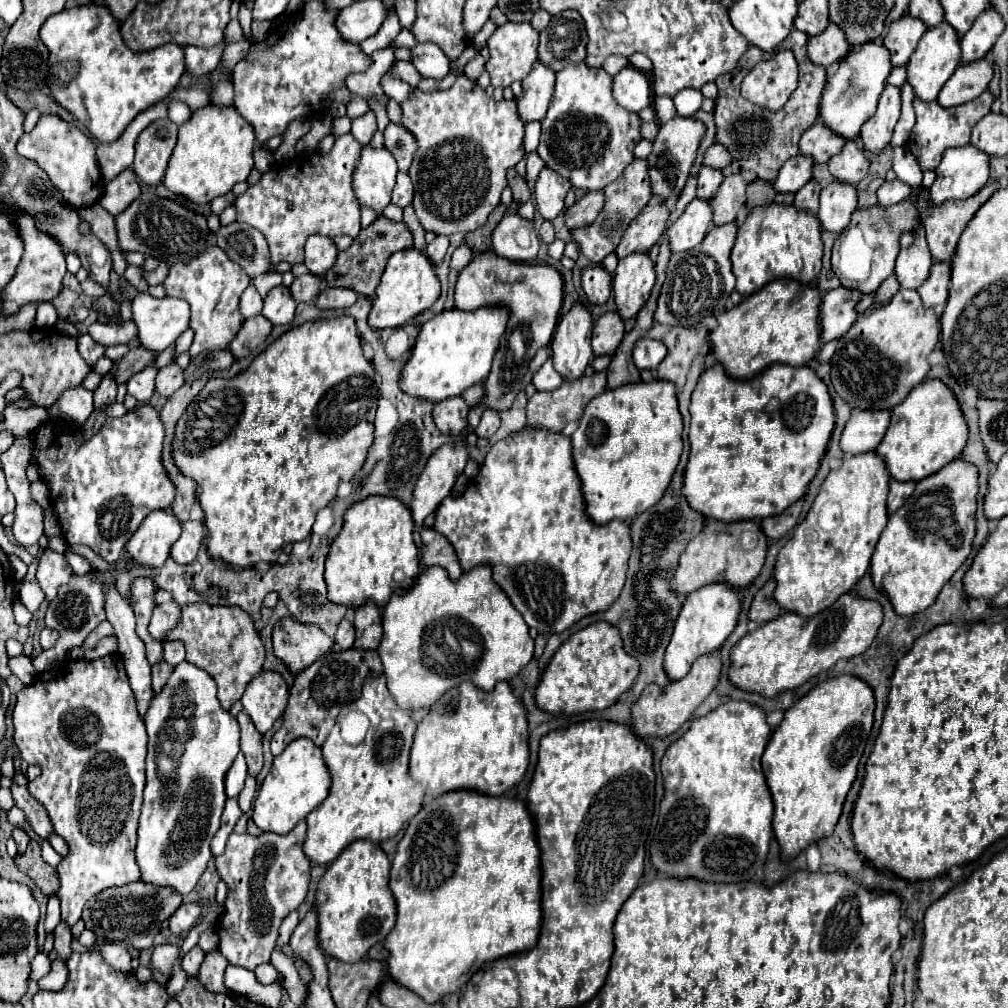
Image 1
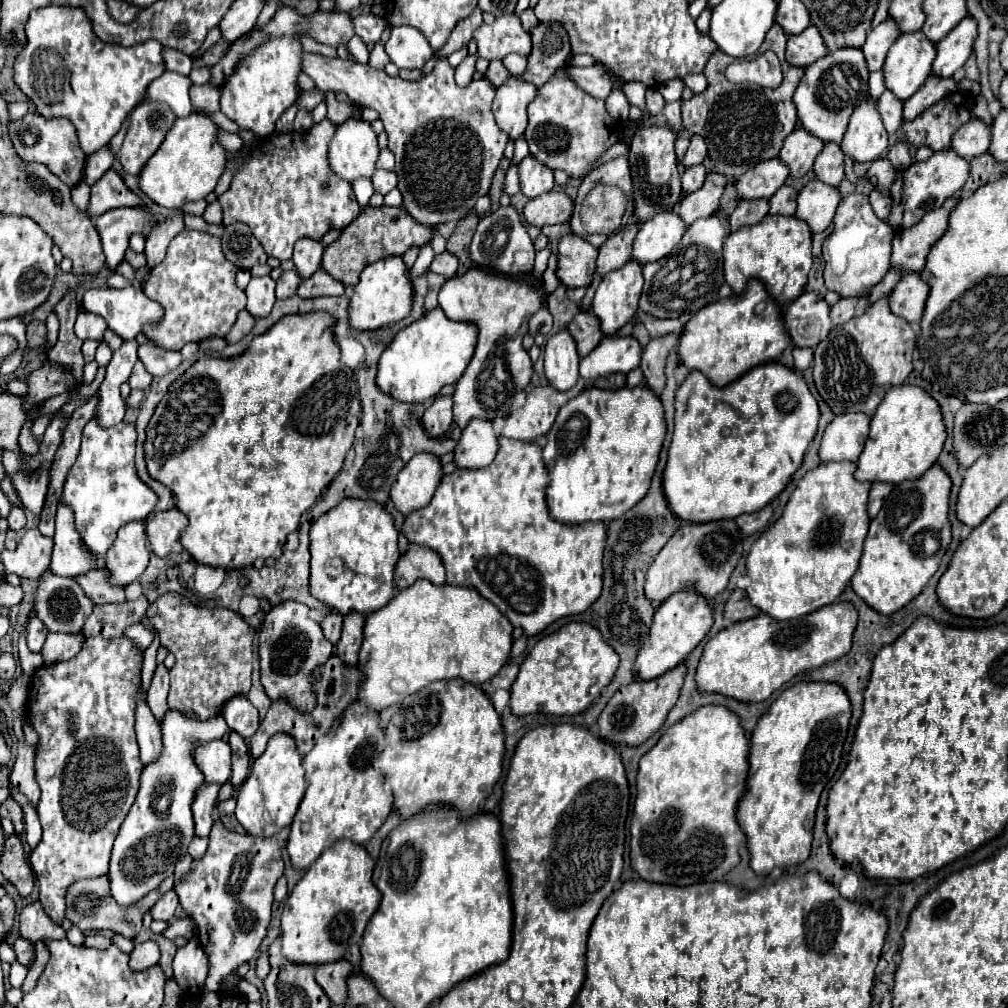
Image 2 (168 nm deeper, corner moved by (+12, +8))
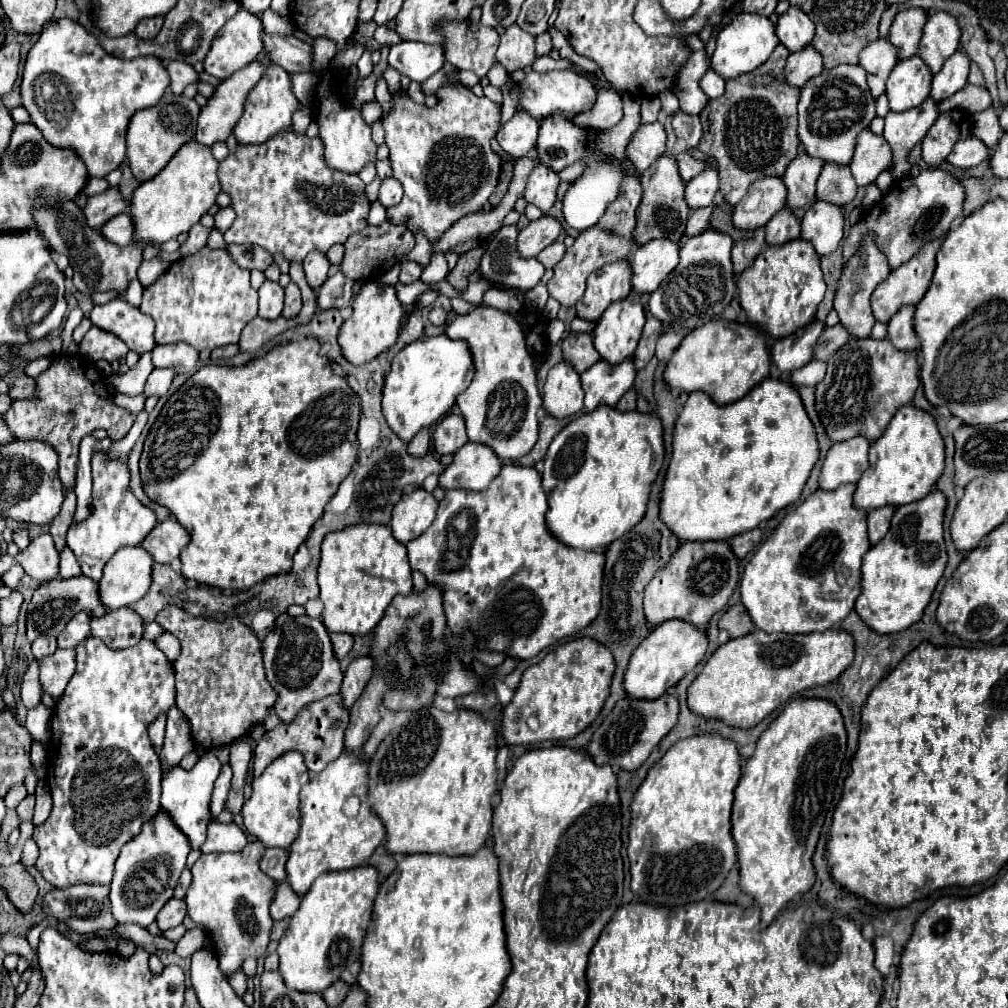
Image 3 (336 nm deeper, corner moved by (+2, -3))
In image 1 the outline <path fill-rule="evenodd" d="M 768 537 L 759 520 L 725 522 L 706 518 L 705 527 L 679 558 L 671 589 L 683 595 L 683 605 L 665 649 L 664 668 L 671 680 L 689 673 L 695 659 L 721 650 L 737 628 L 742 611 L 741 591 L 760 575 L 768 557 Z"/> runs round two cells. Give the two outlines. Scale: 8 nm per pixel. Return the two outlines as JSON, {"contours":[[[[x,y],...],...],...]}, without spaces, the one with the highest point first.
{"contours":[[[[706,518],[702,532],[687,544],[679,558],[671,589],[683,597],[716,582],[727,582],[740,592],[749,589],[750,584],[763,570],[765,557],[768,557],[768,542],[768,537],[763,533],[757,519],[725,522]]],[[[727,582],[705,585],[684,597],[683,605],[665,649],[664,668],[671,680],[681,679],[689,673],[695,659],[721,650],[725,640],[737,628],[742,611],[740,591]]]]}

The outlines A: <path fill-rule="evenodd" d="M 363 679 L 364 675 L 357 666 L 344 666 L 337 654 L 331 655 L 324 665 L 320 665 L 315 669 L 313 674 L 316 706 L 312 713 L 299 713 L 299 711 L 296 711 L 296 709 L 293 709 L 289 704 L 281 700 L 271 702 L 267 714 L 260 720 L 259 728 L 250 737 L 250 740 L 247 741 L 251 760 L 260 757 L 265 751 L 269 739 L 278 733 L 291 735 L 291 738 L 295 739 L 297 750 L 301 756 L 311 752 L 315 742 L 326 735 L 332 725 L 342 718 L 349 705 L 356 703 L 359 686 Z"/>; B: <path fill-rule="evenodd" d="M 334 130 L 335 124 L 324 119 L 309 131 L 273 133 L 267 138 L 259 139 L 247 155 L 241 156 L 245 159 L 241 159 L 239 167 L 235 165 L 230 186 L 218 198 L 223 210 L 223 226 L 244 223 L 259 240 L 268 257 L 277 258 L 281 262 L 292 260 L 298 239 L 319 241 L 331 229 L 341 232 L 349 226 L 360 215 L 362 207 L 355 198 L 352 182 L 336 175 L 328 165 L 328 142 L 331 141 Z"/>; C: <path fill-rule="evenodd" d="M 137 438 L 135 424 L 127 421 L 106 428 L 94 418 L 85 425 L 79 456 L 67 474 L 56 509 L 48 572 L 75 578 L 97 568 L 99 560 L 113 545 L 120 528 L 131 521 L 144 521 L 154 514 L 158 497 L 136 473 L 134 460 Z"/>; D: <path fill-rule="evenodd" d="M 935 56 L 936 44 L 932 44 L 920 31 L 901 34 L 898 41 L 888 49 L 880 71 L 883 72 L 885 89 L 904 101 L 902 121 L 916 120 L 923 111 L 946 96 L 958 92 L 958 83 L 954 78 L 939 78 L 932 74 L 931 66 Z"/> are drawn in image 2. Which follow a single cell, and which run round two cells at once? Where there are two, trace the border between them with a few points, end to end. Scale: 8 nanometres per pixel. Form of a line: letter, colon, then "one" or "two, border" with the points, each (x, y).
A: one
B: one
C: two, border (60, 502), (64, 501), (72, 508), (74, 526), (79, 539), (85, 549), (99, 559)
D: two, border (932, 74), (918, 88), (904, 102)

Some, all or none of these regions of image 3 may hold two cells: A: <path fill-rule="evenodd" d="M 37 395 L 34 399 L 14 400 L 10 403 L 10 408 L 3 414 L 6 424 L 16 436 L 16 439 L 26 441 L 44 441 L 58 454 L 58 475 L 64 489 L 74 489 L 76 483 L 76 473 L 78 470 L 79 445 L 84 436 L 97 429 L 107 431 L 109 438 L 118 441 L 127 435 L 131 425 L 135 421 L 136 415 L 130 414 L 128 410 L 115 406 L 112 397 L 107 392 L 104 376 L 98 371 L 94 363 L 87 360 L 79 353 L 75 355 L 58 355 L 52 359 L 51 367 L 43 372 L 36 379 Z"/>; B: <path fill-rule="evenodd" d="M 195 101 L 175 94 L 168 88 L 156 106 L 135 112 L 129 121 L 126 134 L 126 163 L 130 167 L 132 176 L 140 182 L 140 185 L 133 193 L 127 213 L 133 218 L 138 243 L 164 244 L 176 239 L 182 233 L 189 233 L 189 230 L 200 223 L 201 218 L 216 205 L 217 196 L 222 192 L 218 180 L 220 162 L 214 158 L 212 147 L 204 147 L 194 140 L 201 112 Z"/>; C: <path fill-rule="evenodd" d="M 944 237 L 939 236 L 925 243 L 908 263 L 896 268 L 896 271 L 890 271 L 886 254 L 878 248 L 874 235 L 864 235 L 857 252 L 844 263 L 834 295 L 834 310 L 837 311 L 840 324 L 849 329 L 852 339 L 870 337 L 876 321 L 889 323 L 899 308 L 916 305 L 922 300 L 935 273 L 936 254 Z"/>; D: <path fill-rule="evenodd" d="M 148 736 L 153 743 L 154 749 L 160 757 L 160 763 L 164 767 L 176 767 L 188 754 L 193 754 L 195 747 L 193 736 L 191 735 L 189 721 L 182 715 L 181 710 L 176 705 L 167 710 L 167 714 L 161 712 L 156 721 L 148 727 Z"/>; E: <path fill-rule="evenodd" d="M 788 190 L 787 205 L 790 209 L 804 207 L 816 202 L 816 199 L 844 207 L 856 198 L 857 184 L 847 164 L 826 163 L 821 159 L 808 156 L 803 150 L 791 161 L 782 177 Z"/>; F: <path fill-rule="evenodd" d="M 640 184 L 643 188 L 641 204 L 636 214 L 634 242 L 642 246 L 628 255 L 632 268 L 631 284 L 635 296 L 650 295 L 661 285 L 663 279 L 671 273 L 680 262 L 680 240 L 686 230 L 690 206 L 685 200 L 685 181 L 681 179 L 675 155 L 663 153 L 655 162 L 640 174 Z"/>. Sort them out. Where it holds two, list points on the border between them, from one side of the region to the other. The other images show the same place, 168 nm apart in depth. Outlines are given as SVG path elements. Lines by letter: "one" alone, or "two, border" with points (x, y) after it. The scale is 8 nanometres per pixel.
A: one
B: two, border (193, 140), (191, 139), (186, 142), (154, 176), (140, 183)
C: two, border (890, 271), (887, 277), (876, 286), (870, 296), (869, 303), (876, 320)
D: two, border (166, 714), (163, 741), (158, 750)
E: two, border (826, 163), (820, 169), (816, 179), (816, 198)
F: two, border (679, 243), (666, 237), (658, 237), (646, 241), (642, 245)

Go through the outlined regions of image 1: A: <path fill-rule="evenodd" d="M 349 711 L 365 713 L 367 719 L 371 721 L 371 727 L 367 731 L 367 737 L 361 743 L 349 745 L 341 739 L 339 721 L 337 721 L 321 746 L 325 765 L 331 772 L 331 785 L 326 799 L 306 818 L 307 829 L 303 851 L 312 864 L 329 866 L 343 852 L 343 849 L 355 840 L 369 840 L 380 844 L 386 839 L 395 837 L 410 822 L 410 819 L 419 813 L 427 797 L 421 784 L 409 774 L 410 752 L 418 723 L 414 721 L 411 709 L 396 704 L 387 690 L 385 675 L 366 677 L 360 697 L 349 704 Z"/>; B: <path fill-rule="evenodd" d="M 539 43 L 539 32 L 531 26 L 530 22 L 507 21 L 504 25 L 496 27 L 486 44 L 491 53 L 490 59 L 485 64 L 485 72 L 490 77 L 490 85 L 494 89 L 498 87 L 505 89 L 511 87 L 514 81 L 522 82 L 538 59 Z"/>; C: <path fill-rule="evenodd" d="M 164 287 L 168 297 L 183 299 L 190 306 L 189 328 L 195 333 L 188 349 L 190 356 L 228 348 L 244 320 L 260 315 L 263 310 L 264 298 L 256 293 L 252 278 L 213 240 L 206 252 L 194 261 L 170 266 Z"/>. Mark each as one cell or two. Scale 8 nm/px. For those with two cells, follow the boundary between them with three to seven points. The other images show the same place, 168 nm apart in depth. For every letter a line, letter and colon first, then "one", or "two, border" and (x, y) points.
A: one
B: one
C: two, border (251, 284), (239, 297), (237, 309), (243, 320)

